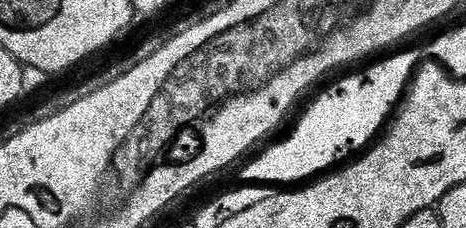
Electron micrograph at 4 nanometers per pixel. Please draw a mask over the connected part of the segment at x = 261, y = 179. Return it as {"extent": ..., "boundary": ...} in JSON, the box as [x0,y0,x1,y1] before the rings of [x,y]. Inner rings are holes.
{"extent":[241,47,426,185],"boundary":[[[422,47],[416,51],[404,51],[370,66],[362,73],[337,80],[336,89],[327,86],[323,95],[313,100],[312,131],[304,133],[306,127],[295,126],[283,143],[268,148],[259,159],[252,160],[243,169],[241,182],[246,185],[302,185],[319,177],[334,177],[339,170],[356,164],[395,114],[415,71],[426,58],[426,50]]]}

